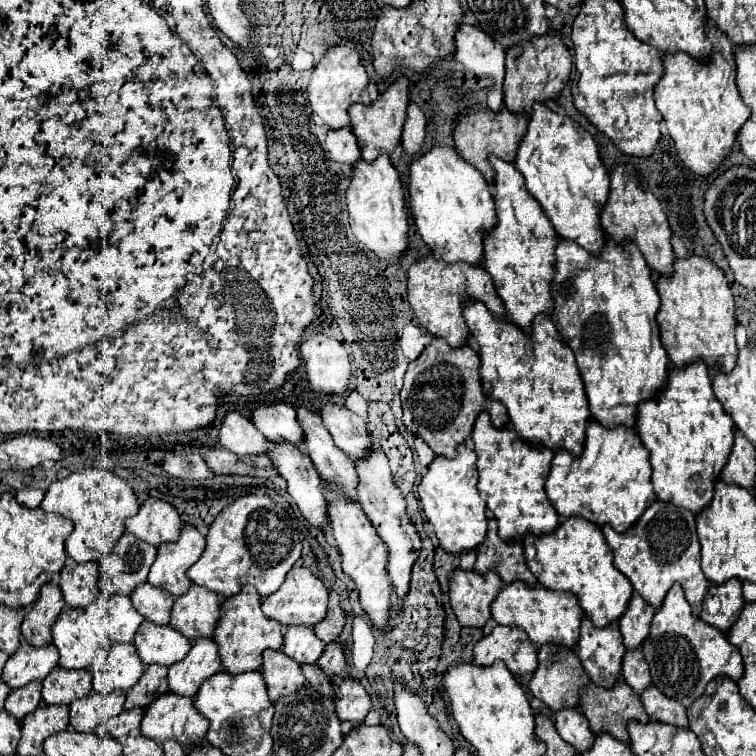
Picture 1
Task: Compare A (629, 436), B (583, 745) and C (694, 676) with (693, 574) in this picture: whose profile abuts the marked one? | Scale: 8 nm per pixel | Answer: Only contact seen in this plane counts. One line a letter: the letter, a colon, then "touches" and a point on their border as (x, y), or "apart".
A: touches (632, 526)
B: apart
C: touches (685, 598)

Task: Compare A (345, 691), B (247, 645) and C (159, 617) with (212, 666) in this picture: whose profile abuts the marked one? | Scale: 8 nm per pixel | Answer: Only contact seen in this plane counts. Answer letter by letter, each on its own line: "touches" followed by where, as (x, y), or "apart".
A: apart
B: touches (217, 653)
C: apart

